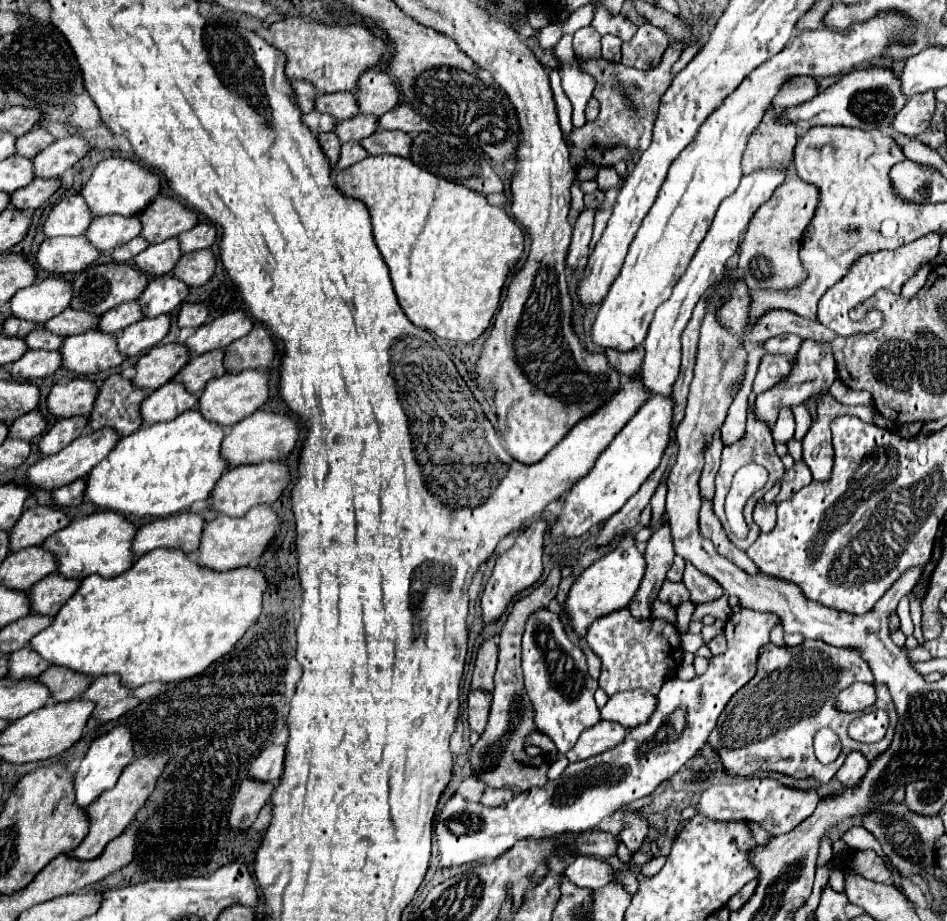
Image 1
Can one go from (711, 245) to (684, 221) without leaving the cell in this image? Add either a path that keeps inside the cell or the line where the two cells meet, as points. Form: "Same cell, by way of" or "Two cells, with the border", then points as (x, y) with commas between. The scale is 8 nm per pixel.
Two cells, with the border (675, 286), (680, 276), (689, 266), (690, 260), (694, 257), (698, 246), (706, 237), (720, 204), (734, 192)

